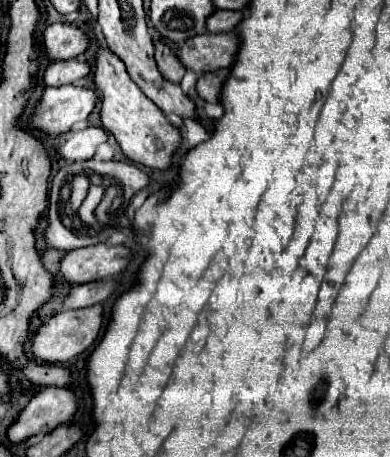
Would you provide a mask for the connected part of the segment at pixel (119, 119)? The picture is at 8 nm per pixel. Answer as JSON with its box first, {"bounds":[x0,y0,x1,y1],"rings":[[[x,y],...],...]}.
{"bounds":[94,47,180,171],"rings":[[[106,47],[98,49],[96,69],[94,69],[96,89],[102,93],[102,127],[114,135],[124,155],[140,165],[168,171],[172,165],[172,155],[180,147],[180,131],[166,119],[166,115],[140,91],[140,87],[126,73],[124,63]]]}

